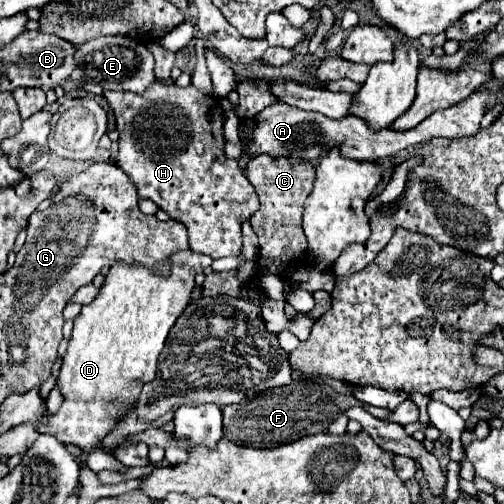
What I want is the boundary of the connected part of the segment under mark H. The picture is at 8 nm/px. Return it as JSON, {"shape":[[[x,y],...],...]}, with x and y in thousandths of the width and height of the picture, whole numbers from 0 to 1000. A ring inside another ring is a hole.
{"shape":[[[310,165],[310,173],[302,173],[286,188],[270,188],[262,181],[206,181],[206,192],[226,216],[230,256],[238,264],[230,327],[238,327],[242,339],[270,367],[274,395],[306,399],[321,419],[337,427],[337,435],[365,442],[373,454],[373,480],[381,498],[417,506],[421,514],[476,506],[480,438],[484,435],[492,438],[512,419],[516,403],[504,371],[492,363],[472,319],[448,315],[444,308],[444,288],[448,288],[444,216],[437,200],[413,192],[409,204],[409,188],[397,185],[385,169],[361,177],[349,169],[333,173],[317,165]],[[298,212],[302,212],[302,240],[266,240]]]}

